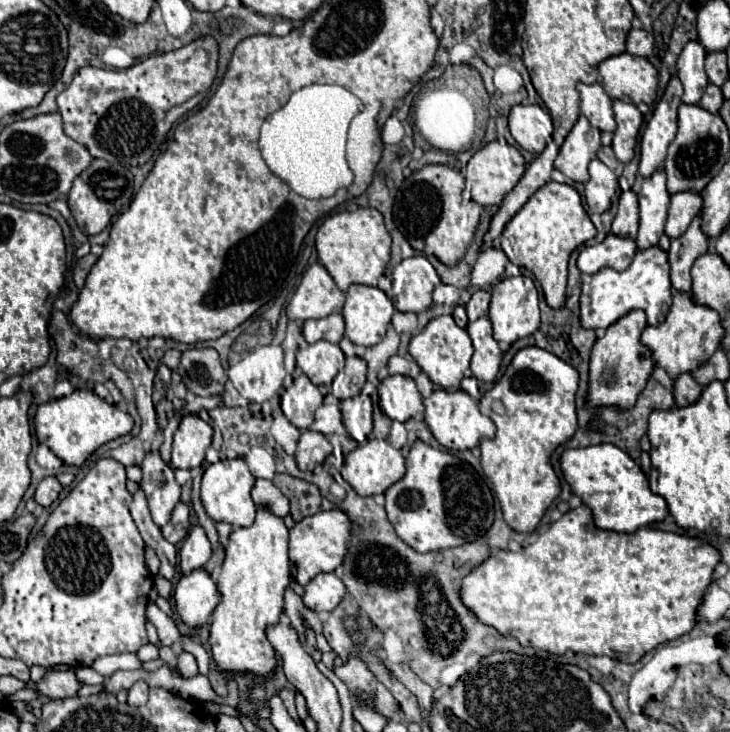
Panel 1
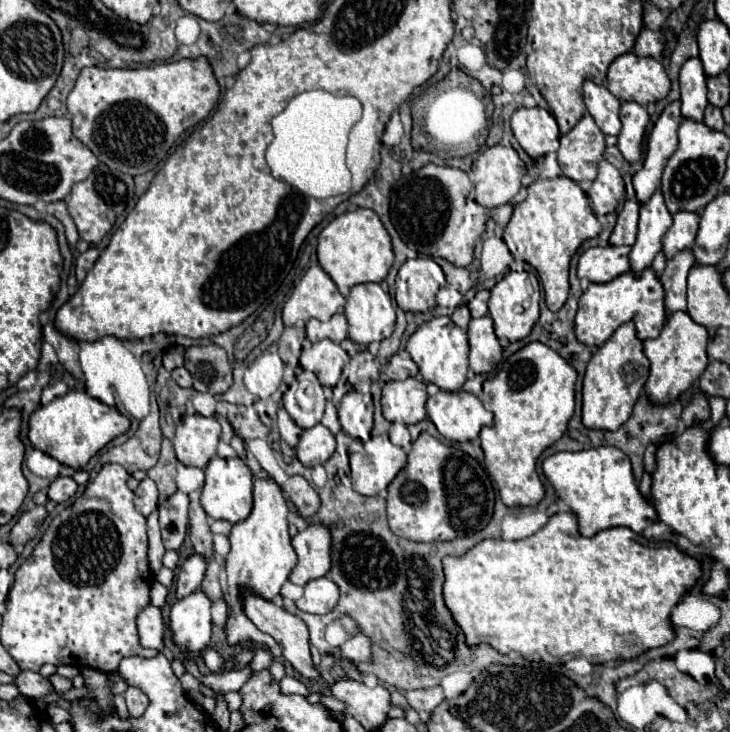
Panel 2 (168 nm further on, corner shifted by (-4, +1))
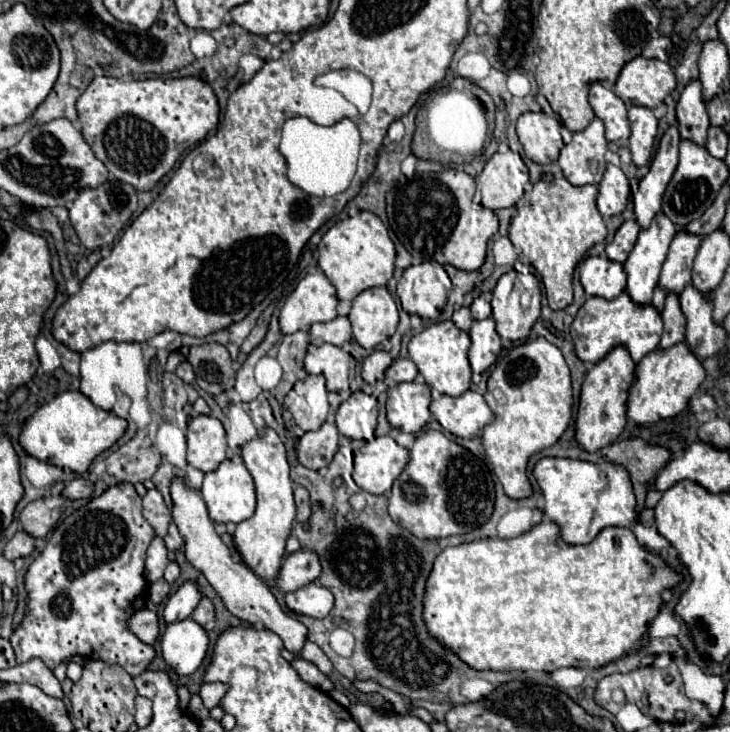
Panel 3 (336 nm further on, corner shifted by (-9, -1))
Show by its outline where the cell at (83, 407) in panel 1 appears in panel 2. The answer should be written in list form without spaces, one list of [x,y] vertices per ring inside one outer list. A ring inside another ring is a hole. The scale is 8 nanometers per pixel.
[[[68,391],[62,397],[56,397],[52,403],[38,407],[30,415],[30,431],[28,437],[32,445],[60,463],[82,469],[92,455],[96,455],[108,441],[126,433],[130,427],[130,419],[122,415],[116,407],[108,407],[102,401],[90,397],[86,391]]]

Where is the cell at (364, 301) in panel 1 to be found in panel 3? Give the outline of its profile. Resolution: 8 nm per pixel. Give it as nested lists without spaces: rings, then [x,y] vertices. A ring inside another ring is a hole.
[[[385,287],[365,289],[353,299],[349,321],[353,325],[355,341],[365,349],[373,349],[397,329],[399,315],[395,299]]]

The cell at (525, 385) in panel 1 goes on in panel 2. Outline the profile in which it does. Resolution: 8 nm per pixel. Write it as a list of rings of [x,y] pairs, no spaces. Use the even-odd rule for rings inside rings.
[[[534,341],[516,351],[512,357],[508,357],[508,361],[494,375],[494,379],[484,381],[482,403],[488,411],[494,413],[494,427],[482,429],[479,439],[484,453],[485,468],[506,507],[536,507],[544,499],[546,487],[536,473],[536,461],[544,449],[548,449],[564,435],[564,429],[568,427],[568,421],[574,415],[576,379],[578,373],[568,361],[564,361],[556,351],[548,349],[548,345]]]

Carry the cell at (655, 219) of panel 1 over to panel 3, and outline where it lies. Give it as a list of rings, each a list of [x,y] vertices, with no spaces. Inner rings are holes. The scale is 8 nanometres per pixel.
[[[659,213],[653,219],[649,229],[643,229],[639,233],[639,239],[637,239],[633,251],[629,253],[627,261],[623,263],[623,269],[627,273],[627,287],[625,287],[625,291],[627,291],[627,295],[631,297],[633,303],[637,303],[637,305],[651,305],[653,289],[657,285],[657,279],[659,279],[659,273],[661,273],[661,265],[663,265],[663,261],[667,257],[667,251],[669,251],[669,245],[673,241],[675,233],[677,233],[677,227],[673,223],[669,223],[669,219],[665,219],[663,213]]]

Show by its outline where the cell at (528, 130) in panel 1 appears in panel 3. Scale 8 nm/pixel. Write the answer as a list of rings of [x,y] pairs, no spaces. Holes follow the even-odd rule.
[[[541,111],[523,113],[517,121],[517,135],[525,155],[539,165],[555,161],[563,145],[559,139],[559,129],[561,123],[557,117],[549,117]]]

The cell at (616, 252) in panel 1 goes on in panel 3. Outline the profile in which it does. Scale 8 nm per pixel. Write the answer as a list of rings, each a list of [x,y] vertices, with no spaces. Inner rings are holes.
[[[587,257],[581,267],[581,285],[587,295],[615,299],[623,293],[627,275],[621,263],[615,263],[607,257]]]

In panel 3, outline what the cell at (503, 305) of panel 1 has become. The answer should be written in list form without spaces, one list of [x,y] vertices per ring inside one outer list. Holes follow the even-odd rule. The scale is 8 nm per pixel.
[[[507,271],[505,275],[501,275],[495,289],[493,289],[493,301],[491,301],[493,319],[497,323],[497,333],[509,341],[527,339],[533,323],[537,321],[537,317],[541,313],[539,301],[541,301],[541,287],[539,287],[539,281],[533,273]]]

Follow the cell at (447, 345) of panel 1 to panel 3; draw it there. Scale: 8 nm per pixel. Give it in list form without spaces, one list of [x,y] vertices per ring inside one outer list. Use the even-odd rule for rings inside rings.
[[[441,321],[425,327],[421,333],[413,335],[407,349],[409,349],[411,361],[417,365],[419,373],[423,375],[429,387],[449,397],[459,397],[469,389],[469,383],[471,383],[471,365],[467,359],[469,335],[457,329],[453,321]]]

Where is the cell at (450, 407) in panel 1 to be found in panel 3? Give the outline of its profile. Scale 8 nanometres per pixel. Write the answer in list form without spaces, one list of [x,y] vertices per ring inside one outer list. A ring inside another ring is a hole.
[[[465,391],[459,397],[441,395],[431,403],[431,413],[445,431],[465,439],[477,437],[495,419],[483,395],[475,391]]]

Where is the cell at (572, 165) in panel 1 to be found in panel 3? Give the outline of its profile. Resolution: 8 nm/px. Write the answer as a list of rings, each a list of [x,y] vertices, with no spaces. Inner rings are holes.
[[[593,119],[587,129],[573,133],[573,141],[561,149],[559,167],[571,185],[597,185],[607,167],[607,139],[601,119]]]

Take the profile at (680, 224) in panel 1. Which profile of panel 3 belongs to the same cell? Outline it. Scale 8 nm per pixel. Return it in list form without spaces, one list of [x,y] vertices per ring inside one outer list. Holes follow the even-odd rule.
[[[681,231],[677,233],[677,239],[673,239],[657,283],[667,295],[681,293],[687,285],[691,285],[691,267],[699,243],[701,239],[693,239],[693,235],[681,235]]]

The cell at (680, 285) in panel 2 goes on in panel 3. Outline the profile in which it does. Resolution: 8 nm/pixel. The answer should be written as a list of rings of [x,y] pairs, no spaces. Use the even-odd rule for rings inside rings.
[[[669,295],[665,299],[665,311],[663,311],[663,337],[659,343],[659,349],[669,349],[683,341],[685,333],[685,317],[681,315],[681,309],[677,307],[677,295]]]

